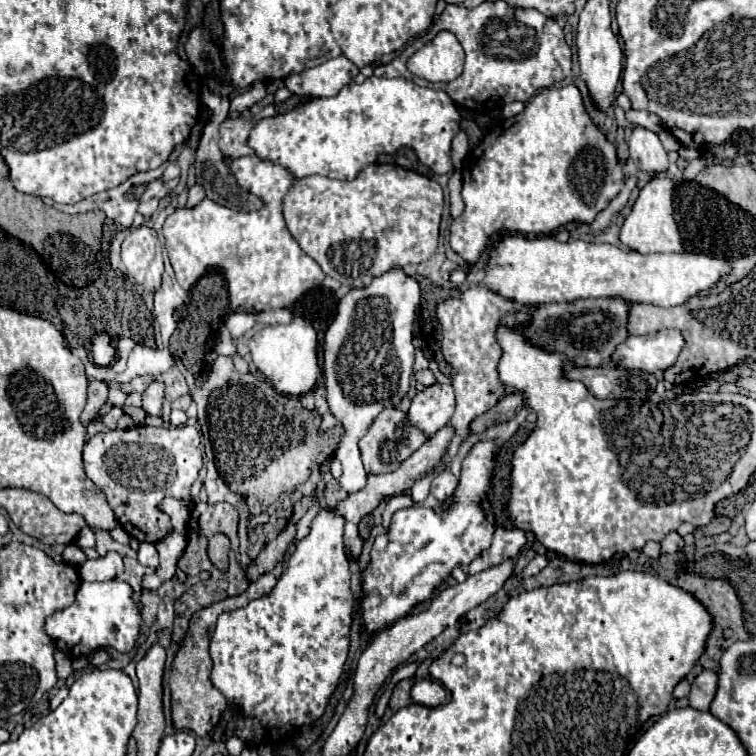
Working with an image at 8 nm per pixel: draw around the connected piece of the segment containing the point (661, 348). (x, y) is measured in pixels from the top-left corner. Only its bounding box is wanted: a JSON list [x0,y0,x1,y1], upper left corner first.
[613,330,685,372]

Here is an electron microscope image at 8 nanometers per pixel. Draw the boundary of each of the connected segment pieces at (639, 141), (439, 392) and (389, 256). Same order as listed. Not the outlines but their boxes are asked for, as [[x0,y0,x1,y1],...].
[[627,126,669,172],[407,384,455,436],[283,164,443,288]]

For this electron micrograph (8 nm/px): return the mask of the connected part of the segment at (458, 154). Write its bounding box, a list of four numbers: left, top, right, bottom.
[451,132,469,168]

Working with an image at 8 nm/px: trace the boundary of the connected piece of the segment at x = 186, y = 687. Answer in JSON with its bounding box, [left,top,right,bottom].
[169,572,277,736]

